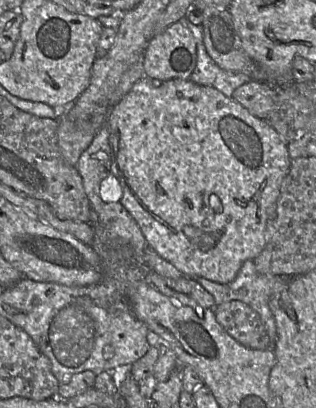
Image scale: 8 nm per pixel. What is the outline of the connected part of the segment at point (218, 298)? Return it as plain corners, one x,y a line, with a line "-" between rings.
246,260
241,266
235,279
226,284
213,282
199,276
188,277
193,278
213,296
216,306
232,300
239,300
245,304
248,304
253,310
255,310
260,315
262,322
265,325
270,341
270,349
273,350
277,339
277,330
274,315
269,307
269,300
274,294
284,290
288,286
292,276
274,276
261,274
256,270
253,260

